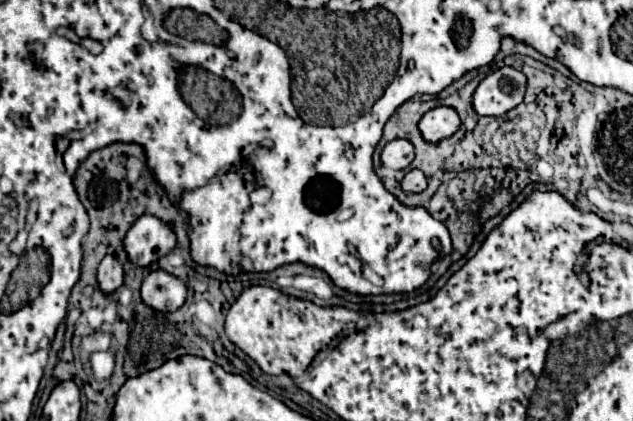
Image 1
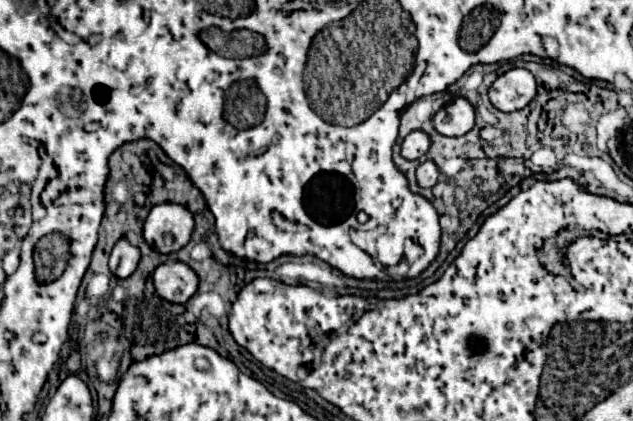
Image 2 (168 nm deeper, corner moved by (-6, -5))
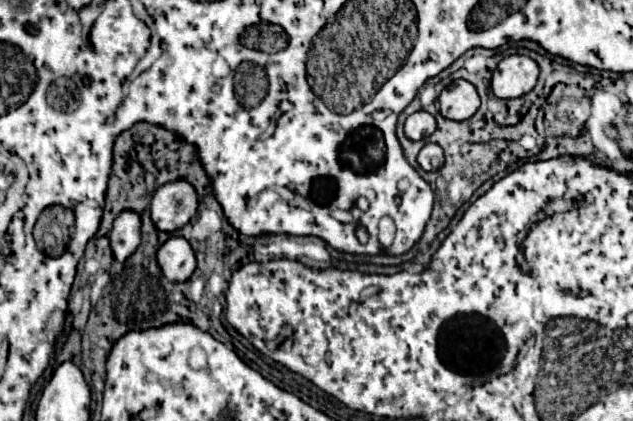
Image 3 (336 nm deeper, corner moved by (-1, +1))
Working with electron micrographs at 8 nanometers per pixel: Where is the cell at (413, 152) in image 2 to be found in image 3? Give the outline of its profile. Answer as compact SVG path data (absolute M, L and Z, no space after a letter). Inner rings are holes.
M419 110L405 120L405 134L411 140L423 140L423 138L431 136L435 132L435 128L437 128L437 122L435 122L433 114L429 114L425 110Z

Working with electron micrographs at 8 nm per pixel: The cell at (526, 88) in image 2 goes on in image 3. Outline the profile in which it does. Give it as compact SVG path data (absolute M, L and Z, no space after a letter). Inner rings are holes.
M523 54L505 56L493 72L491 88L497 98L519 98L533 90L539 78L539 66Z

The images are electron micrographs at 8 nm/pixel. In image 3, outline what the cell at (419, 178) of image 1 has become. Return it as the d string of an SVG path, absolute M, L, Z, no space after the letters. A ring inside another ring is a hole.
M425 144L417 156L419 164L423 170L427 172L435 172L443 166L445 162L445 156L443 156L443 148L439 144Z

